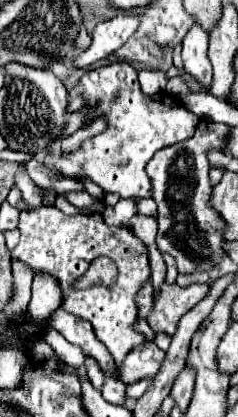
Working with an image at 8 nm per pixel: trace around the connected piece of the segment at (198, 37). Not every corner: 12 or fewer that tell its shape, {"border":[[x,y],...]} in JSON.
{"border":[[199,24],[185,34],[185,72],[205,86],[213,68],[207,56],[209,34]]}

